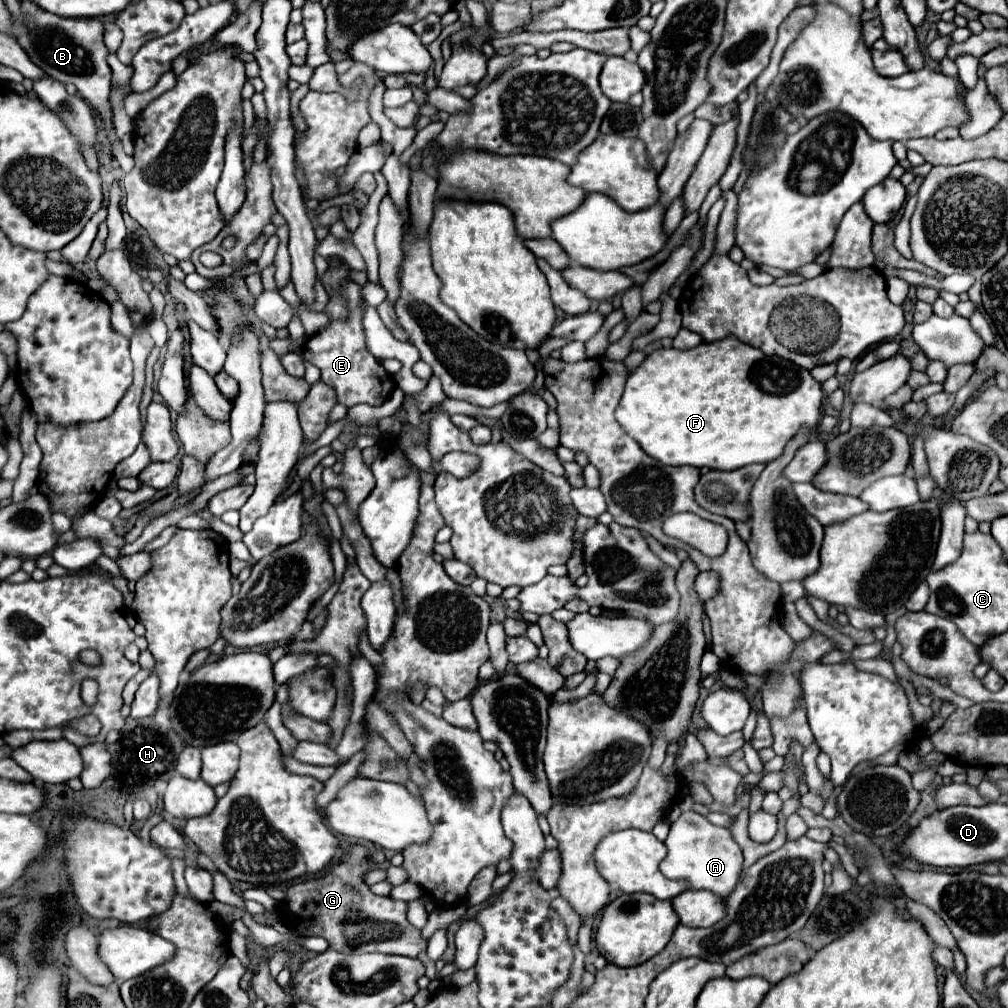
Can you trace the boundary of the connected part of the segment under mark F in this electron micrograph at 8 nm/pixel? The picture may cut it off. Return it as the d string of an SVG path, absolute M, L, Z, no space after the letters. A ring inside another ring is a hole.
M727 335L725 339L713 341L713 343L701 343L693 349L687 351L677 351L677 349L659 349L653 351L629 377L625 383L625 391L623 397L615 409L615 419L619 421L619 425L625 429L627 435L631 435L647 455L651 455L653 459L665 463L665 465L691 465L691 467L709 467L709 469L739 469L751 463L769 463L777 457L781 457L785 445L801 431L801 427L807 427L811 433L819 429L819 423L823 419L823 387L819 381L815 381L811 377L811 373L803 367L797 367L793 361L781 359L777 355L765 355L763 351L749 347L745 343L741 343L737 337Z

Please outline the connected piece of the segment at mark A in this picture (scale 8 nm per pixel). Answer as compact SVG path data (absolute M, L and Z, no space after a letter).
M691 799L679 801L681 817L671 823L669 837L665 839L667 857L661 861L661 873L669 879L687 881L689 889L705 889L717 893L721 897L729 895L735 883L741 877L743 855L739 845L733 841L733 835L725 827L717 827L709 823L703 815L693 811Z

